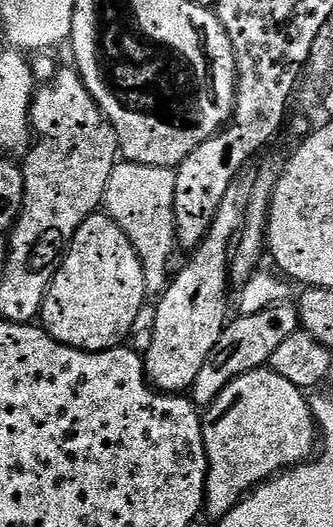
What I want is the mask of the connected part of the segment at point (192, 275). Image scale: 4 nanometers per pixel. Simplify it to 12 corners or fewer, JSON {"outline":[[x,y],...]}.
{"outline":[[238,177],[156,300],[145,378],[185,393],[223,333]]}

